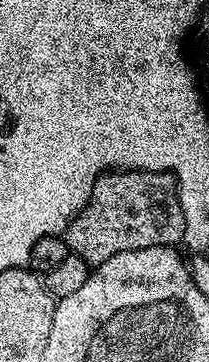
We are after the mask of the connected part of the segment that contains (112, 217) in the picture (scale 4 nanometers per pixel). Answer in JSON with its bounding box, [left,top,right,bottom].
[64,170,186,266]

